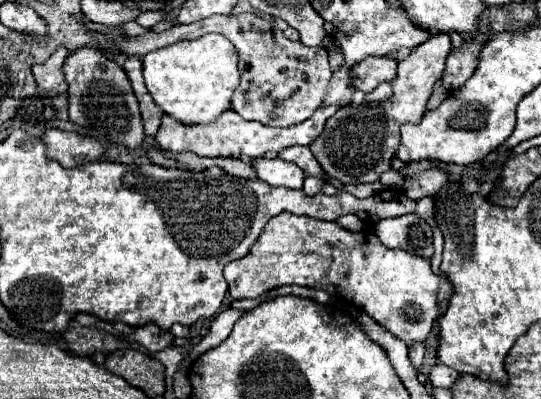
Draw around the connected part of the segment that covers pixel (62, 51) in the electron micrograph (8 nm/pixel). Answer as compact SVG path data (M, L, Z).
M60 46L44 64L34 64L32 66L32 74L34 74L34 80L36 80L40 90L66 94L68 84L66 84L66 80L62 76L62 62L64 62L64 58L68 54L70 52L64 46Z

